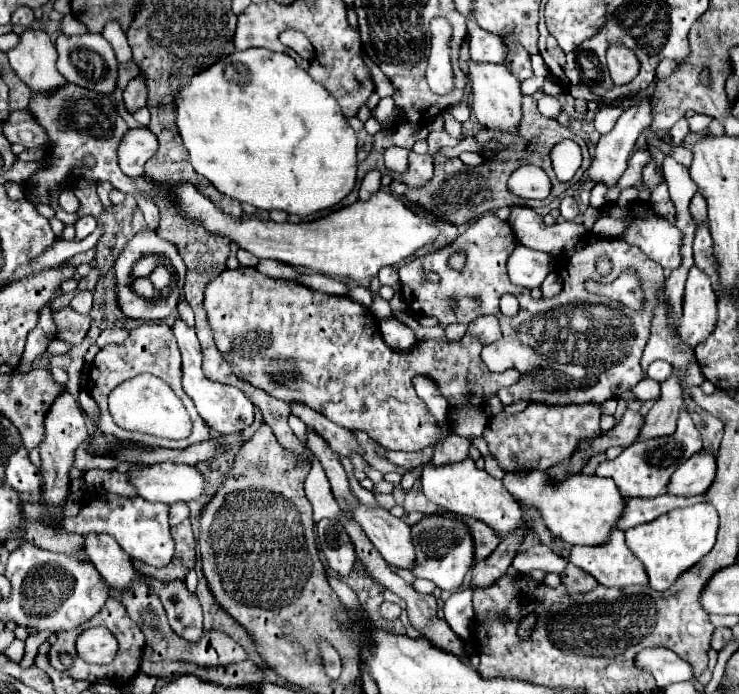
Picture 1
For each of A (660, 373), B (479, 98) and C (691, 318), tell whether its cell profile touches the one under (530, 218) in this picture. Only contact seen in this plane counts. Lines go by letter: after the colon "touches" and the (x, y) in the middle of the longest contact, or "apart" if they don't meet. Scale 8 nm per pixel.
A: apart
B: apart
C: apart

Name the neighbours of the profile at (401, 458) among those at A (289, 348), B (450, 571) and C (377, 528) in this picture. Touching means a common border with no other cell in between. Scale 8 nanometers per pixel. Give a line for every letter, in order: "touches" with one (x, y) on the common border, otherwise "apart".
A: touches (409, 452)
B: apart
C: apart

